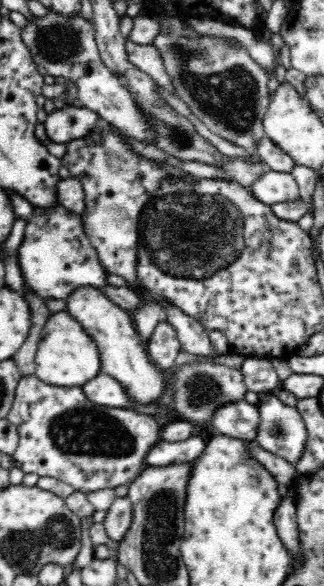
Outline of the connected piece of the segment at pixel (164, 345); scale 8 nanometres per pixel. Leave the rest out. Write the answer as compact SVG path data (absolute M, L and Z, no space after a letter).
M164 320L156 325L146 349L154 365L167 373L175 368L174 360L182 348L175 328Z

